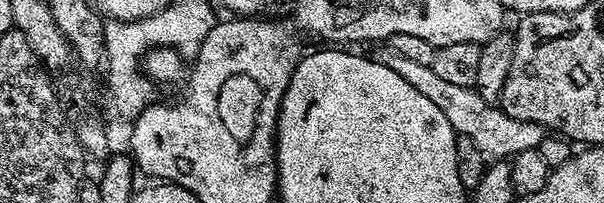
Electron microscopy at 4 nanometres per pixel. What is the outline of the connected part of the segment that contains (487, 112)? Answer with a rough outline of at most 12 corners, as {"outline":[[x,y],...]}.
{"outline":[[389,49],[377,63],[434,101],[456,134],[504,161],[537,150],[544,124],[518,121],[471,87]]}

